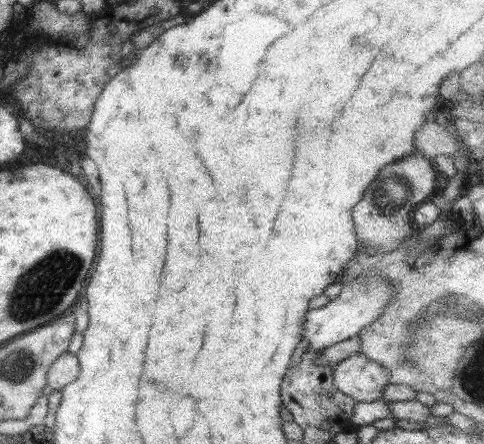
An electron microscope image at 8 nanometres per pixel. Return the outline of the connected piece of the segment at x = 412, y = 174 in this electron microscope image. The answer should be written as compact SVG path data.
M415 152L379 169L377 176L365 189L364 197L357 202L350 214L359 249L386 253L414 233L410 218L413 206L427 198L435 188L435 172L429 162L430 159Z

